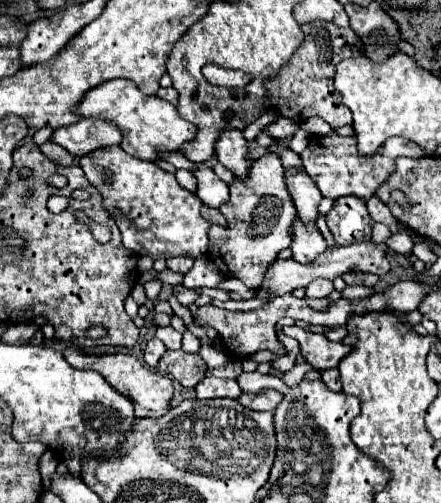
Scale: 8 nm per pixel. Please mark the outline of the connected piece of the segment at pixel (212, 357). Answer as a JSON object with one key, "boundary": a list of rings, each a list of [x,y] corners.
{"boundary":[[[200,347],[198,355],[206,361],[206,365],[212,369],[212,367],[224,367],[228,363],[228,355],[222,353],[222,351],[216,351],[214,347]]]}

